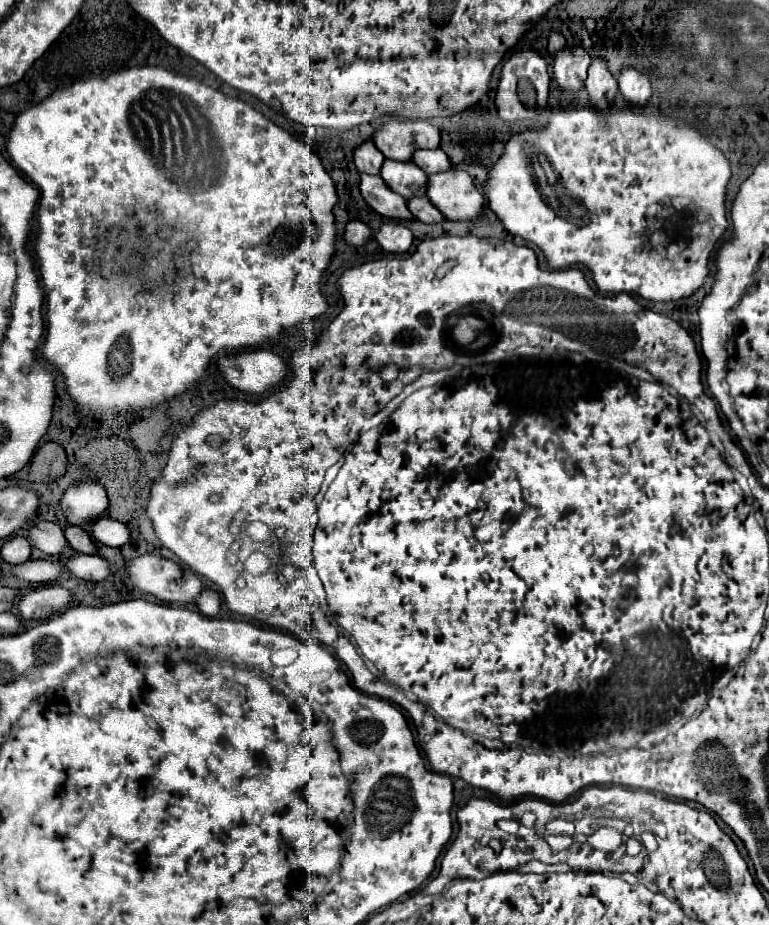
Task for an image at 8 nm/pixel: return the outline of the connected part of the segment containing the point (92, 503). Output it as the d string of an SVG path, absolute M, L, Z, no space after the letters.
M77 481L61 497L61 509L71 525L85 525L107 509L105 487L97 481Z

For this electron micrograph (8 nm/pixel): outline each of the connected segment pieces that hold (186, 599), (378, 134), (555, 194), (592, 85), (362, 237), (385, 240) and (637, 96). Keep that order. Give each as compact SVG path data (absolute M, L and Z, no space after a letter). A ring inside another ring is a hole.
M147 553L129 559L125 569L137 589L155 595L159 601L191 603L203 589L203 583L195 573L183 571L177 563L159 555Z
M391 119L373 133L373 143L387 159L411 161L415 149L437 149L441 133L425 119Z
M567 105L567 107L555 107L549 123L541 129L525 129L521 133L513 133L509 141L503 145L501 157L489 165L487 169L487 179L483 181L483 191L489 201L489 209L497 215L497 219L505 225L505 229L513 235L519 235L531 243L535 243L547 259L547 265L551 269L569 269L569 267L587 267L591 271L591 277L597 285L599 291L603 293L631 293L639 295L647 301L679 301L687 299L693 293L697 293L705 277L709 273L709 257L717 245L717 241L723 237L727 231L729 223L725 217L725 199L727 199L727 183L731 179L731 163L723 155L721 149L717 149L707 135L691 127L683 119L673 119L673 117L661 117L661 115L643 115L631 107L621 109L619 113L601 113L591 105ZM651 205L675 205L675 207L659 207L659 211L651 211L647 215Z
M599 57L599 59L591 61L591 65L589 65L589 77L585 81L585 87L587 87L593 103L601 111L607 111L609 103L613 101L613 97L617 93L617 79L607 69L607 61L605 59Z
M349 221L345 225L345 233L343 233L343 239L347 245L353 245L353 247L361 247L369 241L371 237L371 229L361 223L361 221Z
M383 223L375 233L375 239L387 253L405 253L411 247L413 235L405 225Z
M625 67L619 73L619 89L631 103L645 103L651 97L651 83L639 71Z

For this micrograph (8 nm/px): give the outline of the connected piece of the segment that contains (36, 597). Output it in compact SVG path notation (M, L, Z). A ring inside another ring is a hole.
M47 585L29 591L17 603L21 617L25 619L47 619L53 613L63 611L71 601L71 593L59 585Z

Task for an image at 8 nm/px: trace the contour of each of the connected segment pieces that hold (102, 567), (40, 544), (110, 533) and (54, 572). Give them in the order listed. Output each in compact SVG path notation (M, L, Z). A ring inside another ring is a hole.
M77 553L69 559L65 559L63 563L69 573L77 579L85 579L85 581L103 581L109 575L109 563L105 559L101 559L99 555L85 555L85 553Z
M37 521L29 529L29 541L45 555L61 555L67 539L63 535L63 527L49 521Z
M101 517L91 527L91 537L95 543L107 545L107 547L123 547L129 541L129 529L109 517Z
M25 561L13 567L13 575L17 579L29 581L29 583L53 583L59 575L61 575L61 565L59 563L51 563L51 561Z

